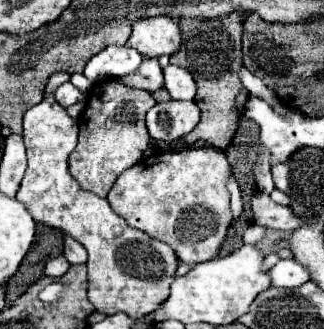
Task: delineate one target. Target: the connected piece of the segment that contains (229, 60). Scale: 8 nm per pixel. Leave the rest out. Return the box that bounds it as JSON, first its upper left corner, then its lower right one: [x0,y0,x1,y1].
[170,16,248,150]

